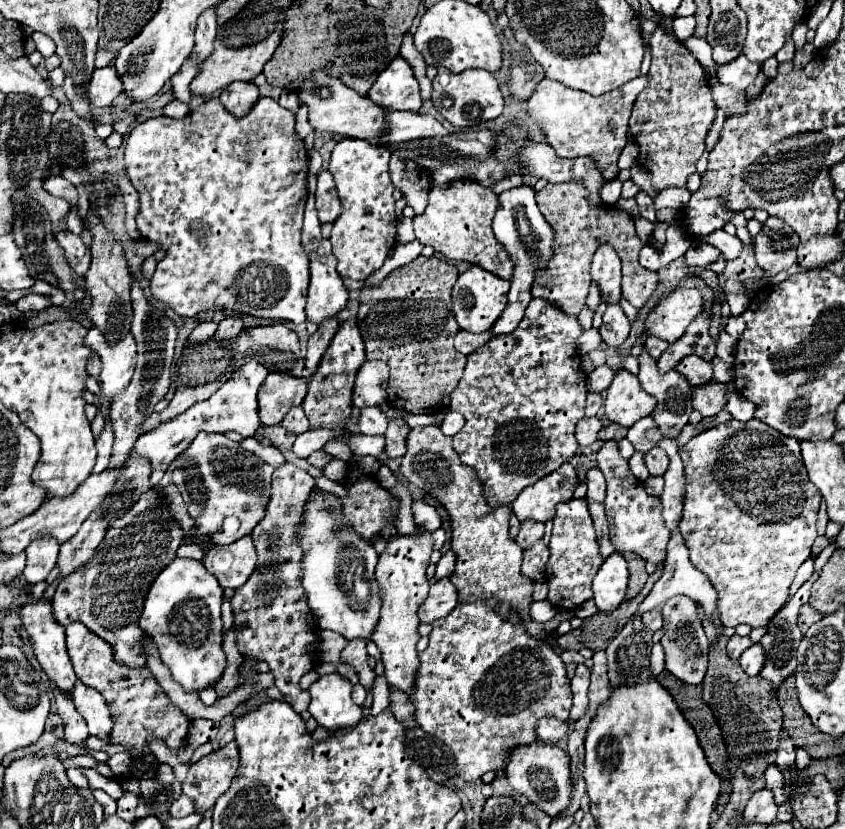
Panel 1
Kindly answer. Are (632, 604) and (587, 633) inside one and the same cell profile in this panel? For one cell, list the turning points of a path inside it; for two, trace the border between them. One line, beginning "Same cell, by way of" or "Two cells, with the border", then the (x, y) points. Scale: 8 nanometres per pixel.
Same cell, by way of (610, 620)

